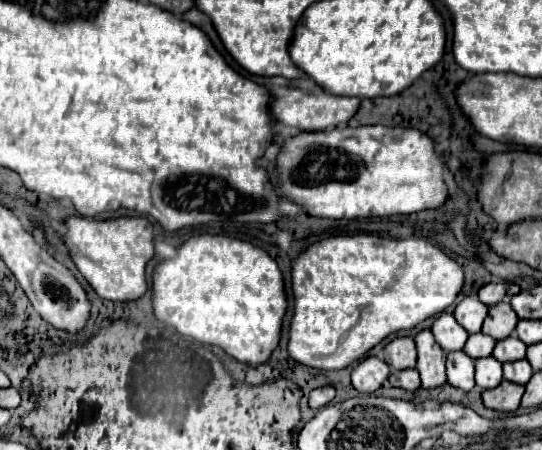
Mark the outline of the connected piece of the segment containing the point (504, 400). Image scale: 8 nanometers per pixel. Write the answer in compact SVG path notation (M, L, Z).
M501 382L501 386L495 386L493 390L483 392L483 404L493 410L517 410L521 404L521 394L525 392L525 386L517 386L515 382Z

